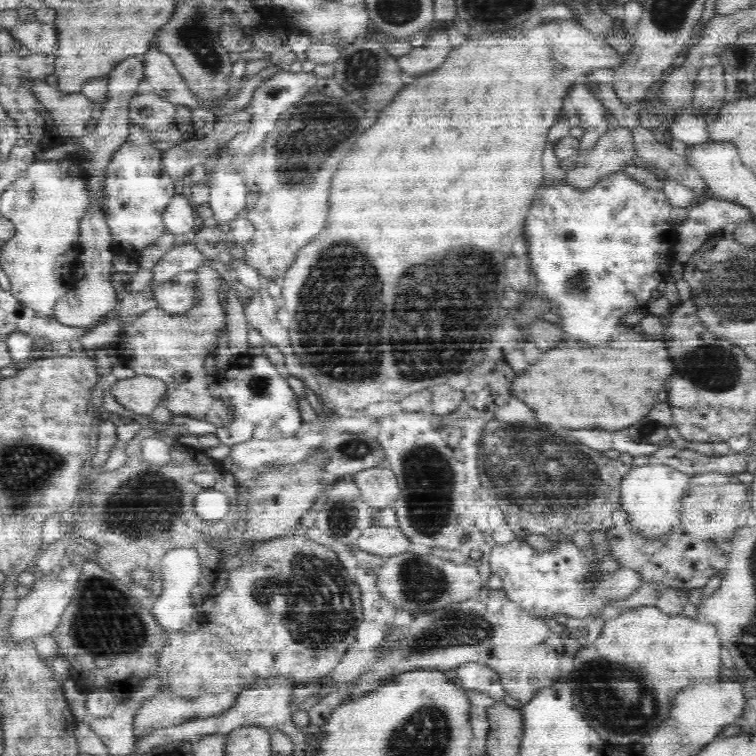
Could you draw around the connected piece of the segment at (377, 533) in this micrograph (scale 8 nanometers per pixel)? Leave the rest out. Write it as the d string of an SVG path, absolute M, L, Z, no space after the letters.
M370 525L360 535L357 548L387 558L411 551L410 539L400 528Z

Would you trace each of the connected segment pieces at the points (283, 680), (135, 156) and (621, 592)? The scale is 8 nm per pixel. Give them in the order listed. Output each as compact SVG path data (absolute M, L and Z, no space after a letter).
M270 674L266 678L258 678L254 684L251 684L247 689L239 693L233 708L229 708L218 716L184 721L172 724L172 726L158 726L158 728L148 730L146 734L138 734L138 736L135 736L134 748L130 750L130 754L146 752L171 742L193 742L207 734L218 733L226 735L238 727L256 725L269 731L278 730L288 734L294 741L295 748L300 755L305 746L305 734L302 732L302 729L296 727L293 721L296 711L294 690L296 690L298 685L300 684L298 684L296 678L292 678L288 674Z
M128 122L127 139L120 144L107 168L107 223L114 256L138 262L143 248L167 232L164 211L174 194L174 178L165 165L165 152L156 148L156 138L143 124Z
M572 538L550 542L550 550L541 550L532 547L524 540L512 540L504 545L496 545L490 551L489 566L491 573L498 575L503 582L502 588L509 595L510 600L517 602L524 610L539 617L552 617L565 614L569 618L588 618L588 616L604 617L605 606L616 604L628 598L643 582L642 573L632 566L622 563L613 554L612 547L609 553L596 559L594 545L580 549Z

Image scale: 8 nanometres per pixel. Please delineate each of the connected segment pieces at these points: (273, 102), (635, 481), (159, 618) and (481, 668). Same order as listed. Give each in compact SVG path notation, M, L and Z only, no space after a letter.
M280 70L267 81L264 81L256 89L253 99L248 105L251 116L253 116L248 130L238 133L229 142L229 146L232 146L232 150L236 152L236 156L242 156L242 154L248 154L250 150L254 150L254 146L258 146L258 142L262 142L262 138L270 130L274 130L274 122L280 118L280 114L287 108L290 108L296 101L302 100L302 97L309 94L311 90L315 89L317 80L318 77L315 73L304 73L304 71L293 73L292 71Z
M651 462L648 465L637 466L624 476L620 484L620 509L628 516L626 525L646 539L646 541L659 541L664 536L662 532L670 532L681 519L681 500L683 492L688 487L690 474L686 474L673 466Z
M188 547L172 548L164 554L161 560L159 571L163 581L163 591L159 594L158 600L152 603L150 613L156 619L156 623L162 629L170 631L182 631L186 624L196 617L194 607L196 601L191 598L191 591L194 586L200 585L202 581L201 562L199 552Z
M464 662L454 668L457 672L457 680L465 688L474 693L477 691L497 696L502 700L506 693L500 684L498 673L482 662Z

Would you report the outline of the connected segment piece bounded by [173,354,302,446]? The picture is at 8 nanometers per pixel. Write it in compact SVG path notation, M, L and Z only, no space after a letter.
M251 354L249 357L244 368L234 368L236 372L218 372L209 386L211 396L226 409L228 422L219 426L186 415L173 415L173 427L177 432L185 436L216 433L222 444L233 446L246 438L288 437L299 430L302 420L297 399L286 378L280 374L278 366L272 364L268 356Z

